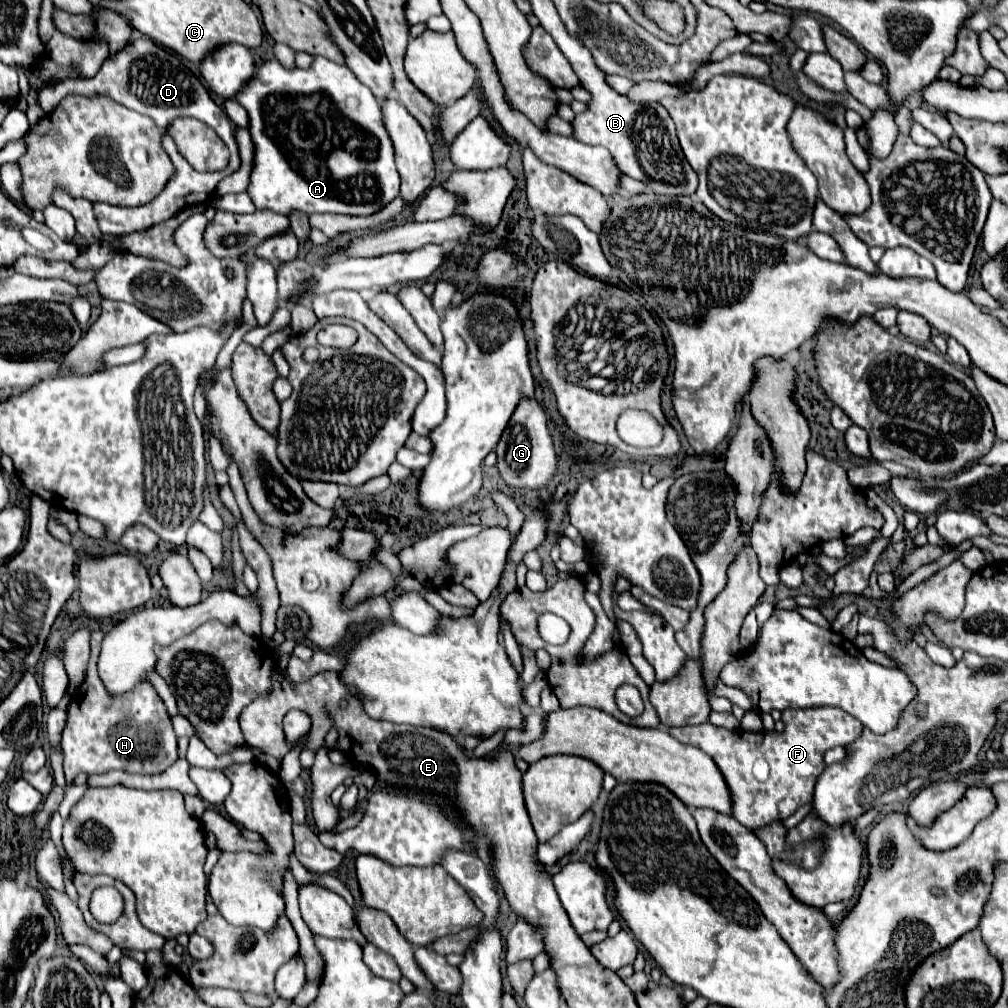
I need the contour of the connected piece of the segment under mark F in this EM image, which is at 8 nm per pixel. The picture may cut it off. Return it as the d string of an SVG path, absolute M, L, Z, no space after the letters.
M818 706L818 708L806 708L806 710L784 710L782 720L786 730L782 734L778 732L744 732L744 730L724 730L716 728L708 722L698 726L672 726L668 732L682 744L690 744L706 752L718 766L720 774L726 780L726 786L730 790L730 802L732 802L732 816L744 824L750 830L756 830L764 824L770 824L772 820L786 820L790 814L794 814L802 804L810 802L814 796L814 784L818 776L824 772L826 764L822 760L822 752L830 750L834 746L846 746L856 740L862 732L862 724L848 716L846 712L840 712L840 708L832 706Z

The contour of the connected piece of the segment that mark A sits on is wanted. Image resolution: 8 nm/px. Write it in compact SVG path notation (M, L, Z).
M316 56L314 62L310 64L310 68L288 70L278 60L270 60L270 62L262 64L258 68L258 74L254 76L254 80L250 80L242 88L242 92L236 96L236 100L248 112L250 134L252 134L252 140L254 140L254 146L256 146L256 162L254 162L250 186L246 190L248 196L252 198L252 202L256 204L256 208L272 210L272 212L284 214L284 216L290 216L292 212L302 212L302 214L332 212L332 214L346 214L346 216L370 216L370 214L380 212L386 204L390 204L398 196L400 176L398 176L396 164L394 164L394 146L392 146L392 140L390 140L388 130L384 126L382 104L372 96L372 92L368 92L368 88L364 88L364 84L360 84L360 80L356 80L356 76L352 76L352 70L348 66L332 64L330 60L324 60L322 56Z

